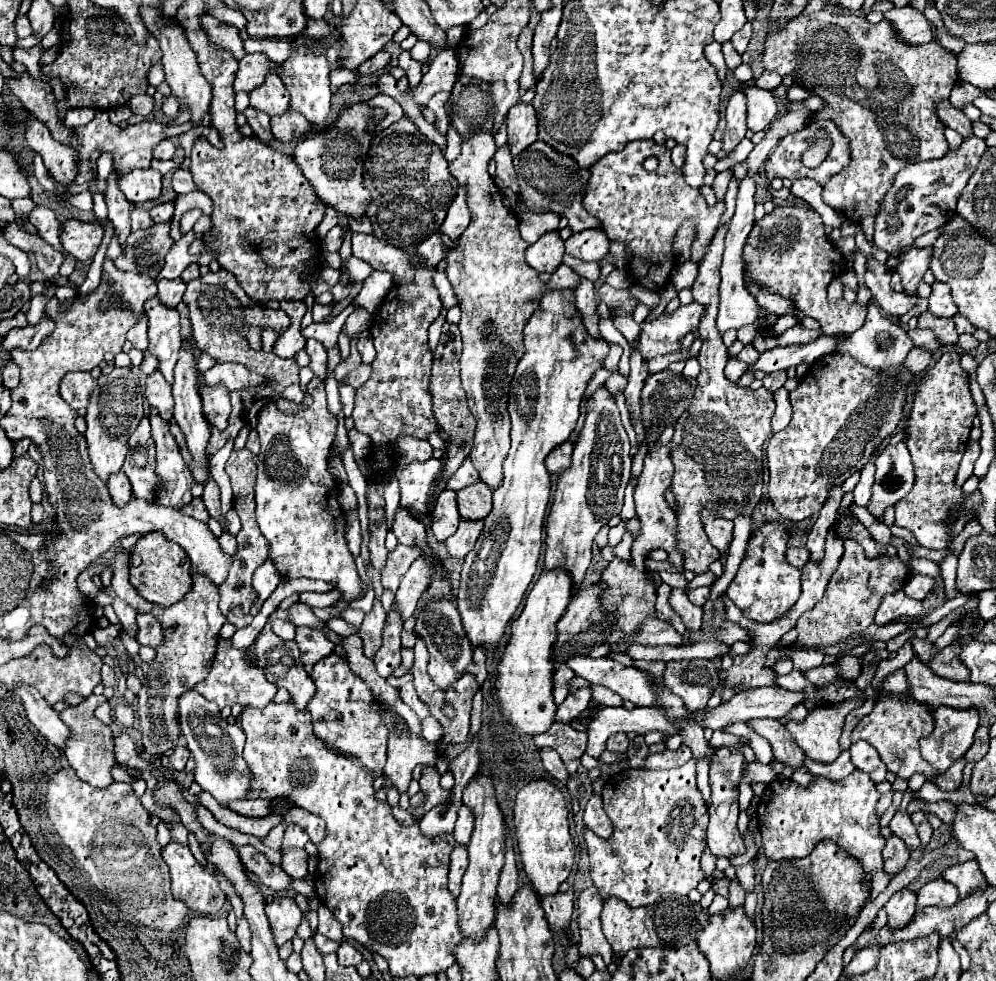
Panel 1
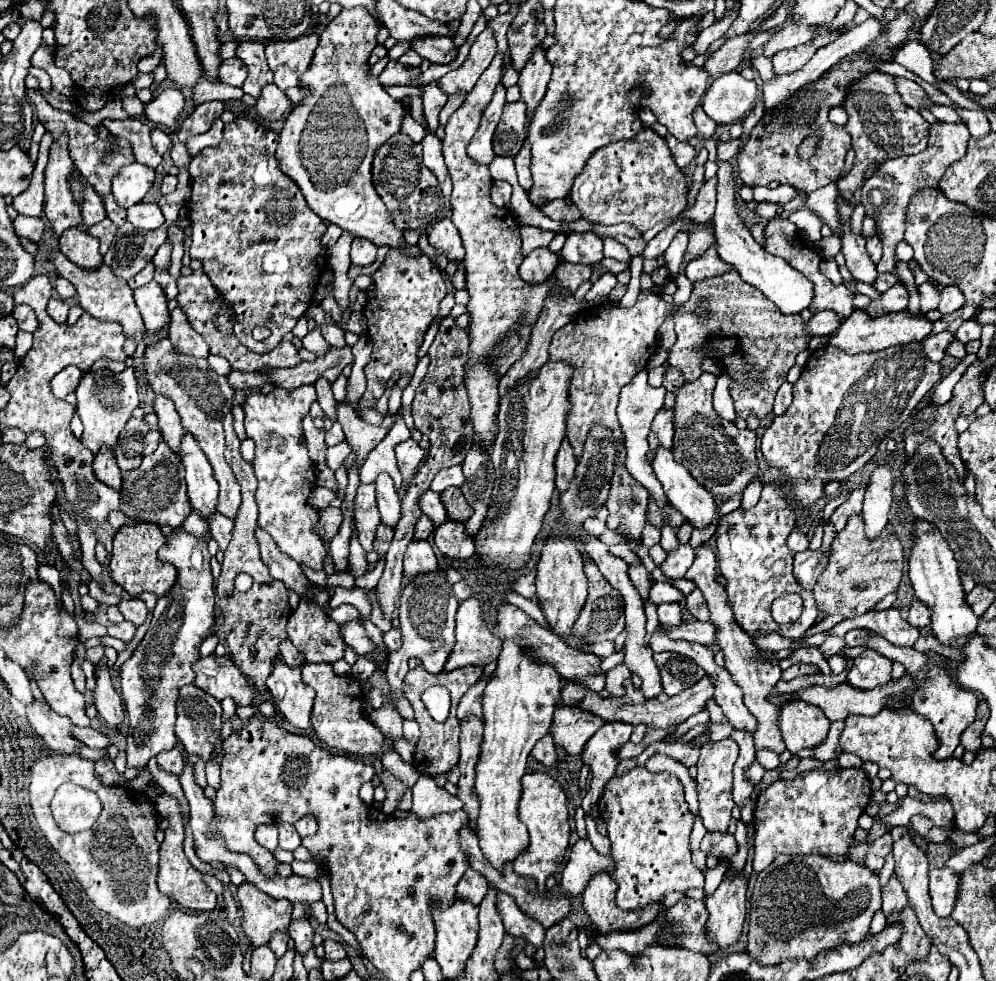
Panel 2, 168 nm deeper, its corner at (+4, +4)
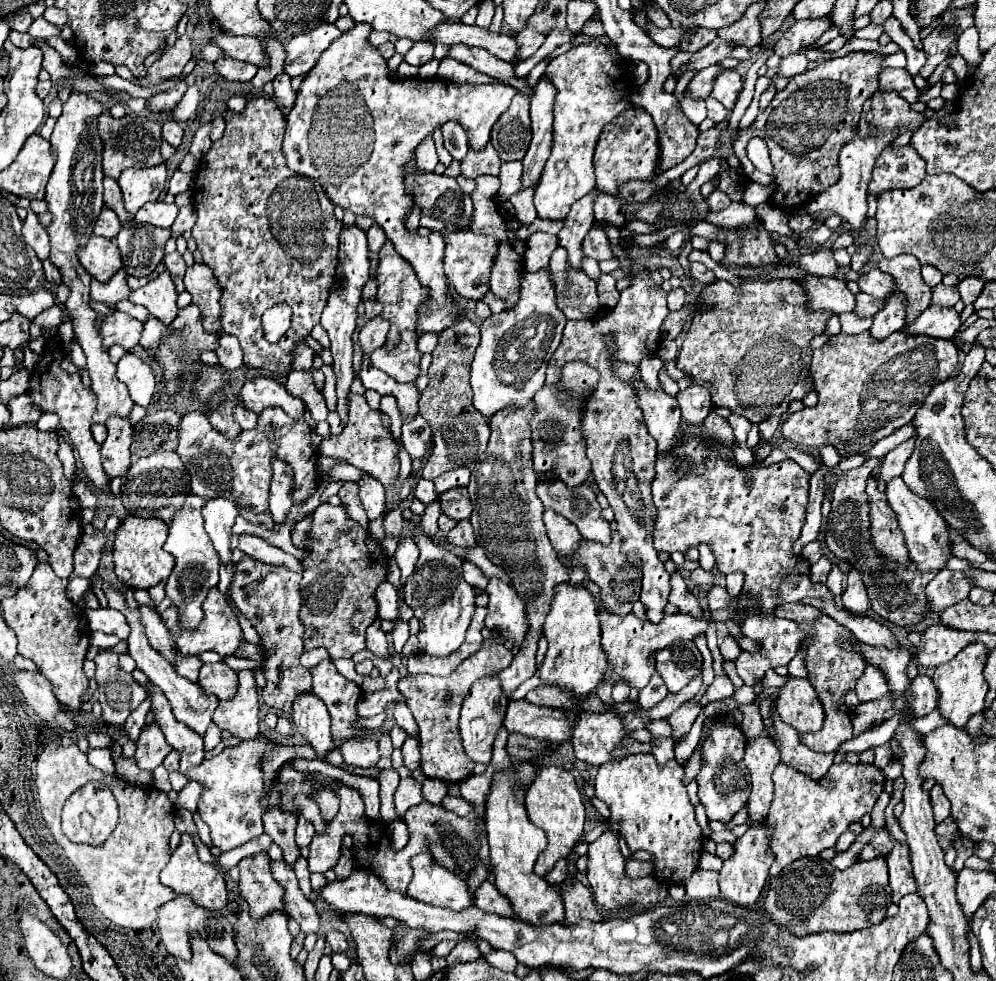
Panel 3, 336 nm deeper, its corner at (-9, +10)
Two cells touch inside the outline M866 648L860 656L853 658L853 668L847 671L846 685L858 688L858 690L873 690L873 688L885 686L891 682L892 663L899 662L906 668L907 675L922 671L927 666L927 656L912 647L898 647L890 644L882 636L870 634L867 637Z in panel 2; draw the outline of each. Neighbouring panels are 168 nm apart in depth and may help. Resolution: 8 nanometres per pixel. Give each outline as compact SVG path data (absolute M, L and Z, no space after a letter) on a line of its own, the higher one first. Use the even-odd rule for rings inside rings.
M870 634L865 646L868 650L877 651L883 658L888 658L893 663L903 664L907 675L922 671L927 666L927 656L922 652L918 652L912 647L895 646L895 644L887 642L882 636Z
M864 650L853 658L853 668L847 671L846 685L858 690L873 690L891 682L892 661L875 650Z

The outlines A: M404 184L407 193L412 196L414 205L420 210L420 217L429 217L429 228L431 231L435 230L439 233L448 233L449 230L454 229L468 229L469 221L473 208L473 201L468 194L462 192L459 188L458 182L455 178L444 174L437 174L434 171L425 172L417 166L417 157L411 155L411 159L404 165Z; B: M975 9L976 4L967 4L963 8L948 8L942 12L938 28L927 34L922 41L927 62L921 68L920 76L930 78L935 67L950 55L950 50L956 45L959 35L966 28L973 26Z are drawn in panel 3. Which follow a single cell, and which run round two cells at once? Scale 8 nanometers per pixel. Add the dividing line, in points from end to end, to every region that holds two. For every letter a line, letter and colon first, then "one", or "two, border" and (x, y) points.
A: one
B: one

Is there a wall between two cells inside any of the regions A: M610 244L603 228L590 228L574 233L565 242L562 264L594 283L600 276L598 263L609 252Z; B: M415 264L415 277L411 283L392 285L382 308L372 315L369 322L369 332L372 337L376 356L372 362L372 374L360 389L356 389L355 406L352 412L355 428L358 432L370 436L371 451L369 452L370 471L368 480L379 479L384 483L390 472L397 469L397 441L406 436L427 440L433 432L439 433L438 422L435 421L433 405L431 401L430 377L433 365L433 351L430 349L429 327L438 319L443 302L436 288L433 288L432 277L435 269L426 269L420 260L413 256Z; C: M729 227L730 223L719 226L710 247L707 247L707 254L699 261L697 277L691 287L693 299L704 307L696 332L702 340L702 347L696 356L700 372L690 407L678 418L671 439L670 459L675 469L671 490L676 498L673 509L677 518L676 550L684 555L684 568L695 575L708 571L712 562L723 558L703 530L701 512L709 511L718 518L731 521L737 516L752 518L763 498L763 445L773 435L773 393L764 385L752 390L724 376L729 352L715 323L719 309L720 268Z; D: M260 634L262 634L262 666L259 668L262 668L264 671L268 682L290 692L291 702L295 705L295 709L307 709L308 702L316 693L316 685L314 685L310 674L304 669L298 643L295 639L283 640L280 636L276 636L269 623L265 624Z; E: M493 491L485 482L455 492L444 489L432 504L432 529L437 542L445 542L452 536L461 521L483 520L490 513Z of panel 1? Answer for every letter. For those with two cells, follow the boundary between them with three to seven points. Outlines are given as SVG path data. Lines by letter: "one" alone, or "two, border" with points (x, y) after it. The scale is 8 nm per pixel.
A: two, border (565, 253), (570, 253), (582, 260), (592, 260), (597, 263)
B: one
C: one
D: one
E: two, border (455, 493), (456, 505), (461, 520)

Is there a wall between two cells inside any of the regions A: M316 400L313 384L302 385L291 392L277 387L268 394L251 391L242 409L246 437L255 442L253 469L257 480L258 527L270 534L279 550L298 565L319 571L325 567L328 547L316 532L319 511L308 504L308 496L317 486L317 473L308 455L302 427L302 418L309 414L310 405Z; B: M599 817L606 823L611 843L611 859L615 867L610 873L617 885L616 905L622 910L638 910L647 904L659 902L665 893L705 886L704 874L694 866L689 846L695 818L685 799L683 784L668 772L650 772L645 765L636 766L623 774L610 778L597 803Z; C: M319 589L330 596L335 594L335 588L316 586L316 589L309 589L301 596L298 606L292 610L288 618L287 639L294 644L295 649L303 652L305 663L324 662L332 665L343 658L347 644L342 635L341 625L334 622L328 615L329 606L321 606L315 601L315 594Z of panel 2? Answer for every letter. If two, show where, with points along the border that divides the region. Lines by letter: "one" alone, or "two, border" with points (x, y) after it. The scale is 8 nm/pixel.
A: one
B: one
C: one

